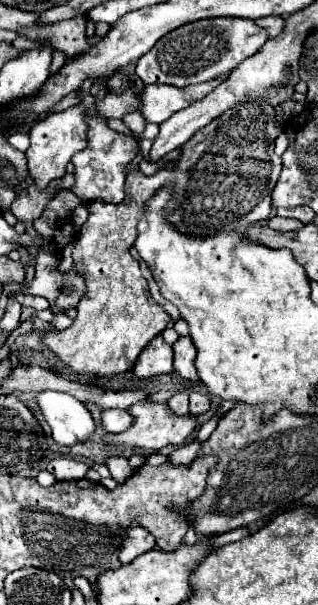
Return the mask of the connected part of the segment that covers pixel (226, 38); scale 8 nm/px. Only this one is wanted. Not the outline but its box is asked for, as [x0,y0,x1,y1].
[137,18,267,88]

